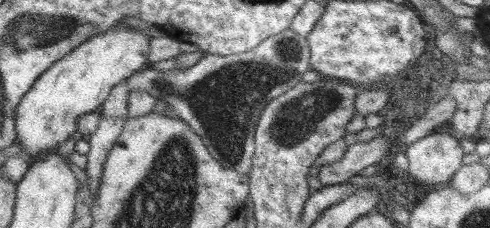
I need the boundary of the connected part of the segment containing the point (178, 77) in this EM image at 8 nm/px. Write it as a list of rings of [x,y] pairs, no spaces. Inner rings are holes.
[[[287,28],[263,39],[253,49],[243,53],[226,56],[205,54],[190,67],[173,72],[157,72],[147,65],[130,75],[126,81],[129,90],[137,89],[145,91],[151,97],[159,97],[175,118],[187,124],[189,129],[201,138],[209,155],[218,161],[219,165],[239,174],[247,174],[254,152],[254,127],[265,104],[301,82],[303,73],[309,69],[309,47],[306,39]]]

